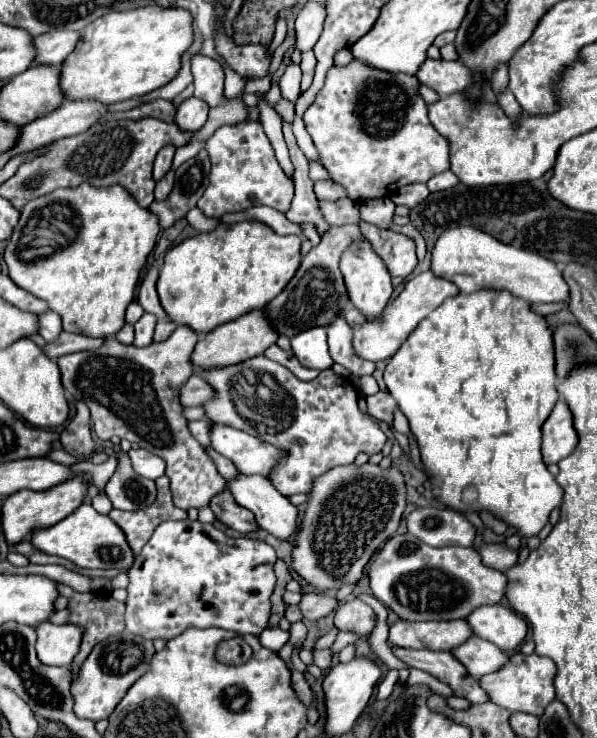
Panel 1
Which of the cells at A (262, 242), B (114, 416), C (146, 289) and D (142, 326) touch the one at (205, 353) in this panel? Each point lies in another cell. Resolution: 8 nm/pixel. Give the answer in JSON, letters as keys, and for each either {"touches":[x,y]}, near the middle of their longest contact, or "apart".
{"A":{"touches":[232,320]},"B":{"touches":[192,353]},"C":"apart","D":"apart"}

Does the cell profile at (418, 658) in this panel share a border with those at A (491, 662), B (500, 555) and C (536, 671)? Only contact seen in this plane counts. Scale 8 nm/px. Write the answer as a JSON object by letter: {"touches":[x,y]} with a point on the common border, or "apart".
{"A":{"touches":[463,665]},"B":"apart","C":{"touches":[483,689]}}

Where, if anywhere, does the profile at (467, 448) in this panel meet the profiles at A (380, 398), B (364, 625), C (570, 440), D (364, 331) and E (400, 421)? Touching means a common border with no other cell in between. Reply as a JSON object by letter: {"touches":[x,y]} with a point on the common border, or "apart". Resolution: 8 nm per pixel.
{"A":{"touches":[393,398]},"B":"apart","C":{"touches":[541,433]},"D":{"touches":[422,320]},"E":{"touches":[406,419]}}

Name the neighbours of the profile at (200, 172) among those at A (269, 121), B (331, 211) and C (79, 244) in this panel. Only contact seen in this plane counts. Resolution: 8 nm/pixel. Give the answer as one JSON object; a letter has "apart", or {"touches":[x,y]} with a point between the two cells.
{"A":"apart","B":"apart","C":{"touches":[156,217]}}

